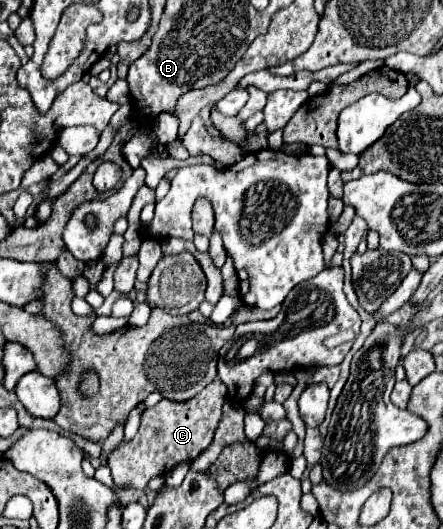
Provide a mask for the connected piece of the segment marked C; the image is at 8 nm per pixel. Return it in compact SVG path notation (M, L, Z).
M216 378L206 389L202 389L196 397L188 401L174 403L162 399L154 407L146 409L140 419L138 435L130 443L118 445L118 449L108 455L114 485L144 491L150 479L166 475L178 463L192 463L212 443L222 417L222 407L228 399L227 387Z

